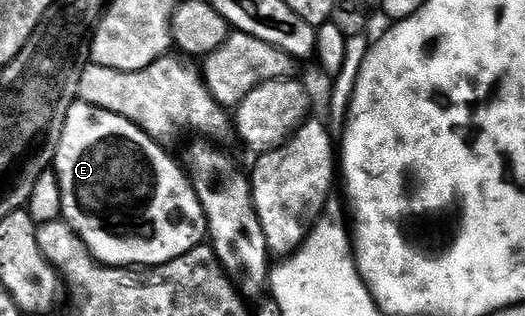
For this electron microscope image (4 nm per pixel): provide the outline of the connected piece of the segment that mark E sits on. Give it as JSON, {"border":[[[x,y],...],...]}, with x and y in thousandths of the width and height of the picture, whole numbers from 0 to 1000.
{"border":[[[145,313],[139,339],[131,339],[131,364],[124,377],[120,424],[112,443],[112,462],[105,481],[101,538],[114,585],[118,696],[139,718],[143,741],[162,769],[166,791],[192,829],[194,839],[223,839],[229,845],[286,845],[291,839],[312,839],[360,794],[368,794],[377,775],[396,759],[392,674],[385,661],[383,630],[364,563],[352,544],[350,525],[341,522],[309,472],[305,449],[286,434],[269,402],[246,389],[230,364],[215,364],[215,351],[200,351],[177,339],[170,326]]]}

